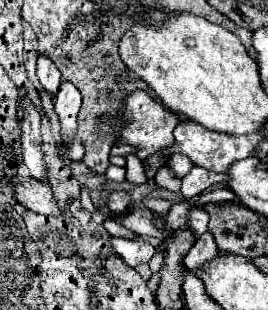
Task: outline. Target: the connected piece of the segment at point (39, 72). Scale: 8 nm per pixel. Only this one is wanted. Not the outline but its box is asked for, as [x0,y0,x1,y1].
[36,55,60,95]

